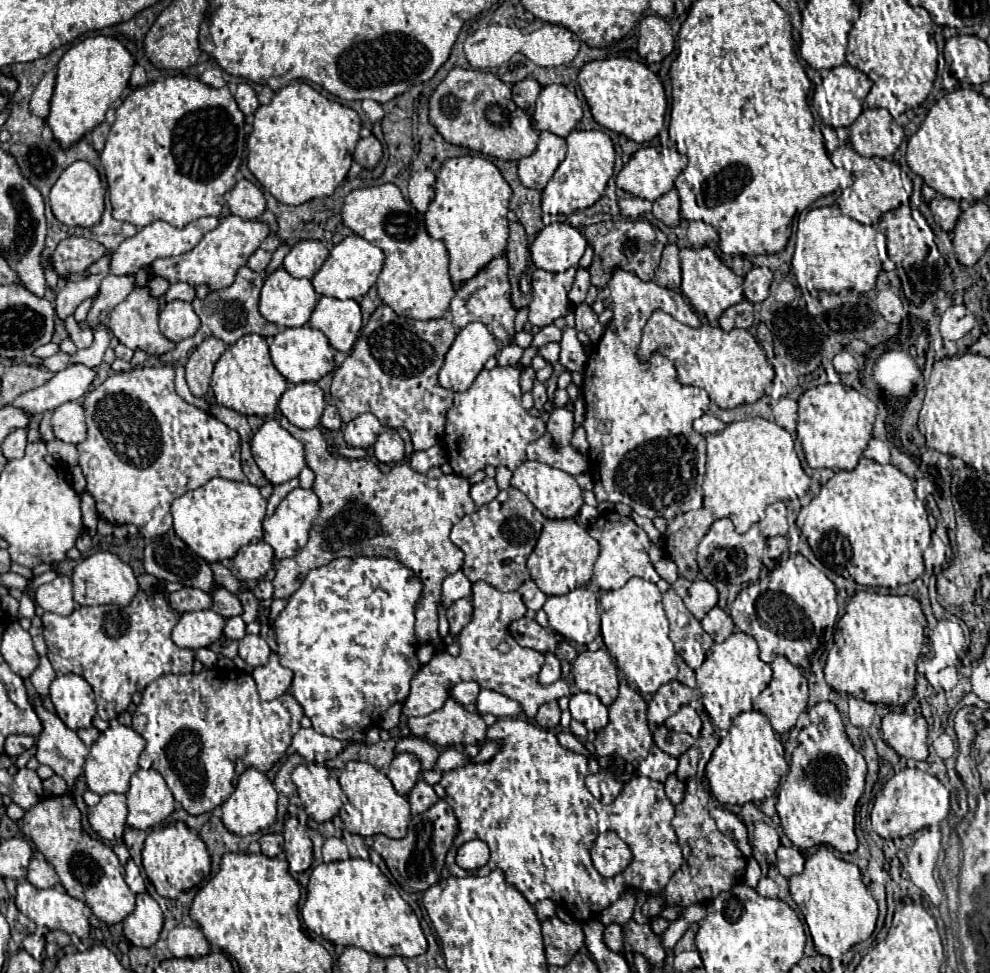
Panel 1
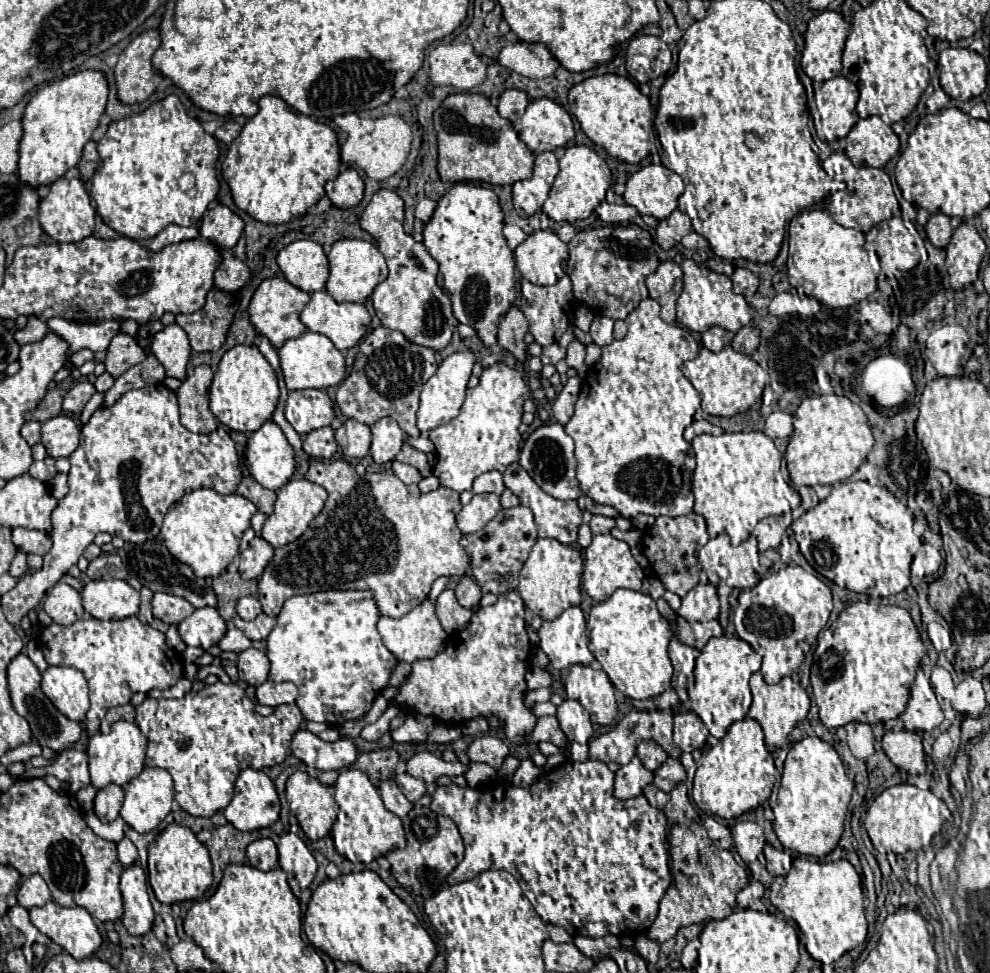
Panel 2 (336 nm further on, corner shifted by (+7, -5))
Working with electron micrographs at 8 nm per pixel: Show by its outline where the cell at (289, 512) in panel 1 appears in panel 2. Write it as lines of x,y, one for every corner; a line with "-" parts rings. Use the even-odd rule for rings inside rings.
291,478
283,488
277,490
277,502
275,502
275,512
271,516
267,516
261,536
273,546
273,548
281,548
289,542
295,542
311,524
311,520
321,512
323,504
327,500
327,492
319,486
313,484
305,478

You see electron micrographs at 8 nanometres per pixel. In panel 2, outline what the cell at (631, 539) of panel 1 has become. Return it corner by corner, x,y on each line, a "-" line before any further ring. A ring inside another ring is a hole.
597,534
593,536
593,542
585,550
585,572
583,572
583,588
585,592
595,600
603,602
607,600
617,588
629,588
629,590
641,590
643,582
643,570
631,556
631,550
627,542
613,538
611,534

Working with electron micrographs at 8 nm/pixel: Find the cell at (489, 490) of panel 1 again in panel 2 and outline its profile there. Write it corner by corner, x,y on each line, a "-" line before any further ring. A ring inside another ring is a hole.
477,494
473,500
463,506
463,510
457,514
457,526
463,534
471,534
481,530
497,512
501,510
499,506
499,496
497,494

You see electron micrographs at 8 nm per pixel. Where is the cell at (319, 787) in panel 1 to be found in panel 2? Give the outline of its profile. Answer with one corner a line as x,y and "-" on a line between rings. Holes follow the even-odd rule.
295,772
289,776
287,802
305,836
311,840
327,836
339,812
331,790
307,772

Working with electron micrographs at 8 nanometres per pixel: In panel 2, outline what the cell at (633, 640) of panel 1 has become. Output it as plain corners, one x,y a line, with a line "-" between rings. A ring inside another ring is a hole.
627,588
615,590
607,600
591,608
587,618
587,632
589,650
623,696
645,700
659,696
671,686
673,668
667,656
667,646
673,632
649,594

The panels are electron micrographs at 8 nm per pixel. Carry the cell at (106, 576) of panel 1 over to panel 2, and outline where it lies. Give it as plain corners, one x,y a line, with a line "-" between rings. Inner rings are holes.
89,580
83,590
83,608
93,618
127,618
139,610
139,592
125,580

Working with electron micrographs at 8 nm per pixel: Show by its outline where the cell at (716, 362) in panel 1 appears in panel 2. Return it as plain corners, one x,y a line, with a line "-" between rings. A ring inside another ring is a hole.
725,346
719,352
703,348
695,360
681,366
681,372
701,394
701,408
713,416
735,416
745,412
761,398
769,380
769,374
751,356
735,352
731,346

